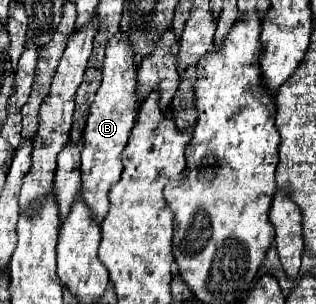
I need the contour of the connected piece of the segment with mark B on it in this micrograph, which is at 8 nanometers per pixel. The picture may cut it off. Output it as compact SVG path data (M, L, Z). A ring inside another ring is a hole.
M113 36L103 62L103 82L95 94L95 100L89 108L87 126L83 132L85 146L81 150L81 198L91 208L93 220L103 222L103 218L109 212L109 190L115 182L121 178L121 152L127 146L131 128L135 124L137 116L137 96L135 96L135 84L137 84L137 66L133 62L131 46L127 44L127 36Z

